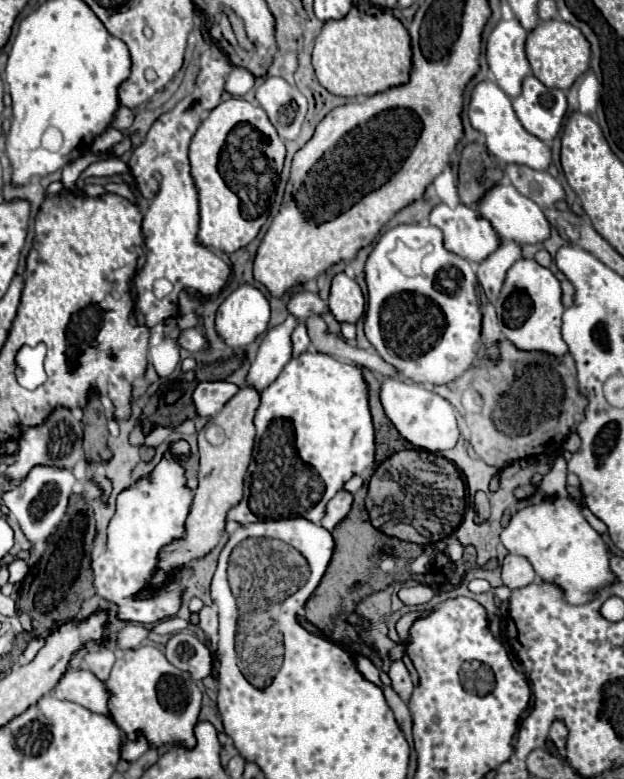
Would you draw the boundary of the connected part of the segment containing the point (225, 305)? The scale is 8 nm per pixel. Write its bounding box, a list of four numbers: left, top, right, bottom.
[215,287,269,349]

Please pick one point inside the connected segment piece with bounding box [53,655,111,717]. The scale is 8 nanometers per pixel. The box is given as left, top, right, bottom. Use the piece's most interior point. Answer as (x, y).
(79, 685)

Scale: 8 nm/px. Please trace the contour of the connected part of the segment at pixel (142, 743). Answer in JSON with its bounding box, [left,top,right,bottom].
[121,733,149,763]

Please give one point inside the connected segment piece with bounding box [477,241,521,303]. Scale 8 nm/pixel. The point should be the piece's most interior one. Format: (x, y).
(491, 273)

